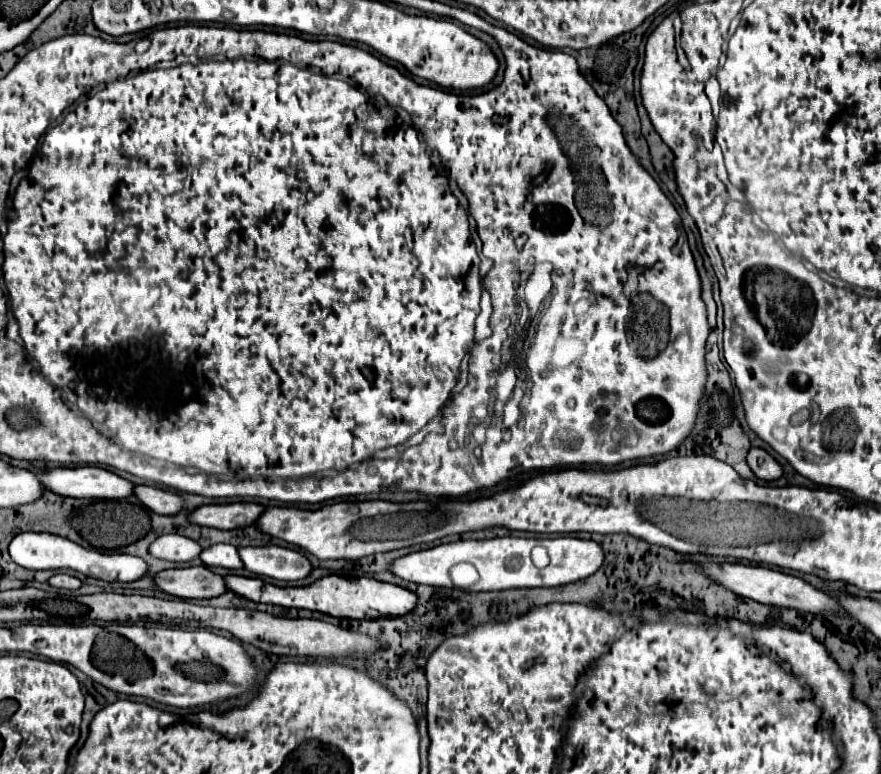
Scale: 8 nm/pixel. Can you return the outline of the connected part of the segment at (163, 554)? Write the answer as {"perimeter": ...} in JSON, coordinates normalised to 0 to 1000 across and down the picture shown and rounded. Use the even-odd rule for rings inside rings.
{"perimeter":[[[186,690],[170,703],[170,716],[193,726],[216,726],[229,713],[227,703],[204,690]]]}

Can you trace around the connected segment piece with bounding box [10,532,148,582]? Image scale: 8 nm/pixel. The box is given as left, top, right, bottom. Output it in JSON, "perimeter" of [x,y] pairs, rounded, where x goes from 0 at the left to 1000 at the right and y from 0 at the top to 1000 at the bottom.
{"perimeter":[[[23,687],[11,700],[11,718],[14,724],[32,736],[86,736],[95,744],[104,744],[120,752],[152,752],[168,742],[168,729],[148,716],[120,716],[109,708],[95,708],[77,695],[54,690],[54,687]]]}

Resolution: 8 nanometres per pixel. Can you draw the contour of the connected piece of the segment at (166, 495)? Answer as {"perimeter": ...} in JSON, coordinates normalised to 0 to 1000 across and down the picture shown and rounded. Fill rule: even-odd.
{"perimeter":[[[154,628],[152,638],[168,659],[173,659],[177,664],[200,664],[209,654],[209,646],[204,638],[184,633],[177,628]]]}

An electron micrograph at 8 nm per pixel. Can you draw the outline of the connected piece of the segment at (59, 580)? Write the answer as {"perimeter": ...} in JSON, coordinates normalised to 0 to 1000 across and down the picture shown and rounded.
{"perimeter":[[[61,742],[54,749],[54,755],[61,757],[61,760],[73,760],[73,762],[89,762],[93,757],[93,752],[86,744],[79,744],[79,742]]]}

